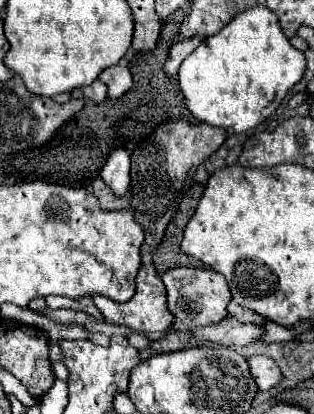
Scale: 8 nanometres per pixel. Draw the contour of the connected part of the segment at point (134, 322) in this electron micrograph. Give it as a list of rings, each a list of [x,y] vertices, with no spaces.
[[[154,265],[140,267],[138,277],[136,277],[136,295],[128,303],[116,303],[102,295],[94,295],[92,299],[108,323],[126,325],[138,333],[162,333],[172,325],[172,315],[166,309],[166,289],[164,289],[164,283],[162,283],[160,275],[156,273]]]

